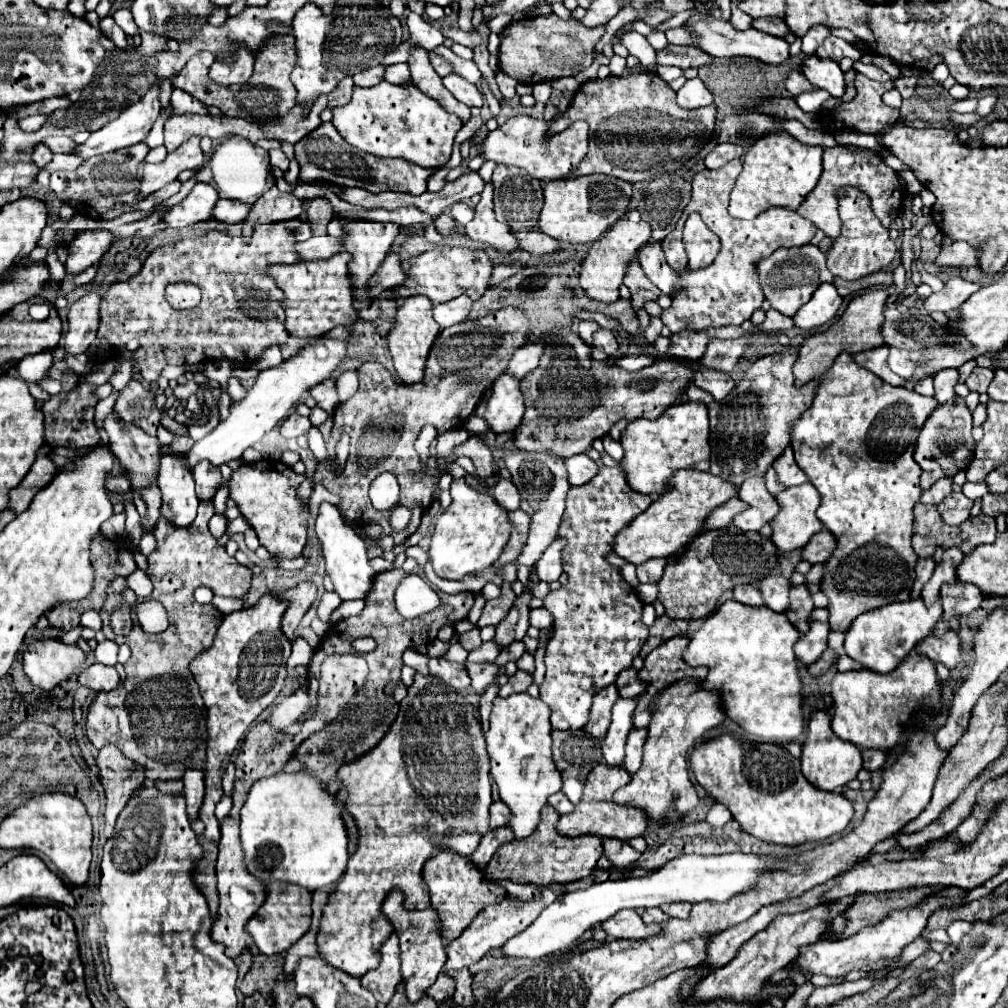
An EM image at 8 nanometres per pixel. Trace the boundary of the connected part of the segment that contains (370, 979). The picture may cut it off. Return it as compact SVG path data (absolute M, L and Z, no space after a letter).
M393 933L379 949L381 965L375 971L369 971L361 977L361 985L375 995L379 1003L389 1003L395 993L397 983L401 981L401 961L399 961L399 939Z

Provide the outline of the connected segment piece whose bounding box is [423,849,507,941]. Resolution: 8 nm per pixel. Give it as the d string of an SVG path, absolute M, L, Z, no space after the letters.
M441 849L435 857L425 861L423 879L427 883L427 893L429 893L429 903L431 903L429 907L437 911L437 917L441 923L441 937L449 941L461 935L467 929L467 925L473 921L473 917L477 917L477 913L481 913L485 905L501 903L507 895L503 887L485 881L483 873L473 865L469 857L459 857L457 853L449 849Z

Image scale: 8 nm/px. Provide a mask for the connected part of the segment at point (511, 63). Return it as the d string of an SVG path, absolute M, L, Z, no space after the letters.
M557 15L519 19L519 21L509 23L499 35L501 37L499 67L509 77L527 85L553 81L561 77L573 77L585 71L593 63L595 43L603 35L605 35L605 25L589 29L575 19L563 21Z

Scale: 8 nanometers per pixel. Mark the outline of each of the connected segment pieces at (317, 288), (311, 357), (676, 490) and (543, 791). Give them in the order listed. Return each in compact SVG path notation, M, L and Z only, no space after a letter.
M337 253L321 261L299 261L293 265L269 265L267 275L275 279L277 287L283 291L285 309L285 329L289 335L313 339L331 331L337 325L353 325L357 321L357 311L353 309L353 291L349 289L349 253Z
M319 339L315 345L303 347L295 357L283 361L277 367L265 369L259 373L255 385L247 391L247 395L241 401L231 401L229 415L219 421L219 425L207 433L199 443L195 443L187 453L181 457L185 459L187 467L193 469L199 461L209 461L213 467L219 467L223 463L229 463L231 459L241 459L243 451L247 447L253 447L261 437L271 431L279 421L283 421L291 407L307 395L307 391L329 379L339 361L347 357L347 343L339 339Z
M681 469L673 473L669 489L665 489L659 499L655 499L641 515L637 515L623 531L617 533L613 551L633 565L645 563L653 557L669 557L681 547L689 545L707 515L731 497L737 497L737 487L733 483L727 483L711 473L701 473L697 469Z
M515 693L509 697L497 697L493 701L489 731L485 733L487 753L491 759L491 777L499 787L501 801L509 807L513 839L529 837L537 823L539 811L547 799L561 791L561 775L551 759L551 709L527 693Z

